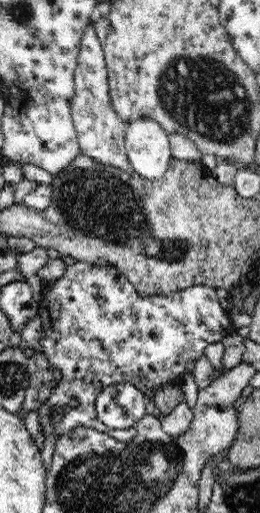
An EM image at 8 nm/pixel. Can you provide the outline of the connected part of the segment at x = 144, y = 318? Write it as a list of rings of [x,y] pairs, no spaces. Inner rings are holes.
[[[82,261],[66,265],[64,274],[57,281],[40,288],[39,294],[42,297],[39,298],[38,316],[35,320],[42,327],[40,346],[45,361],[53,364],[63,376],[51,390],[46,402],[35,409],[45,437],[56,435],[60,438],[76,426],[88,426],[108,434],[111,439],[126,442],[132,440],[136,429],[117,430],[100,422],[95,411],[96,397],[106,386],[128,383],[152,400],[158,388],[166,386],[166,383],[178,383],[185,375],[188,362],[196,362],[204,356],[204,348],[208,344],[220,342],[234,332],[230,313],[220,306],[216,291],[210,285],[196,285],[169,296],[158,294],[154,297],[140,297],[138,290],[117,268]],[[72,398],[77,398],[75,407],[69,405]],[[56,409],[62,411],[62,418],[58,422],[54,422],[51,416],[51,412]]]

